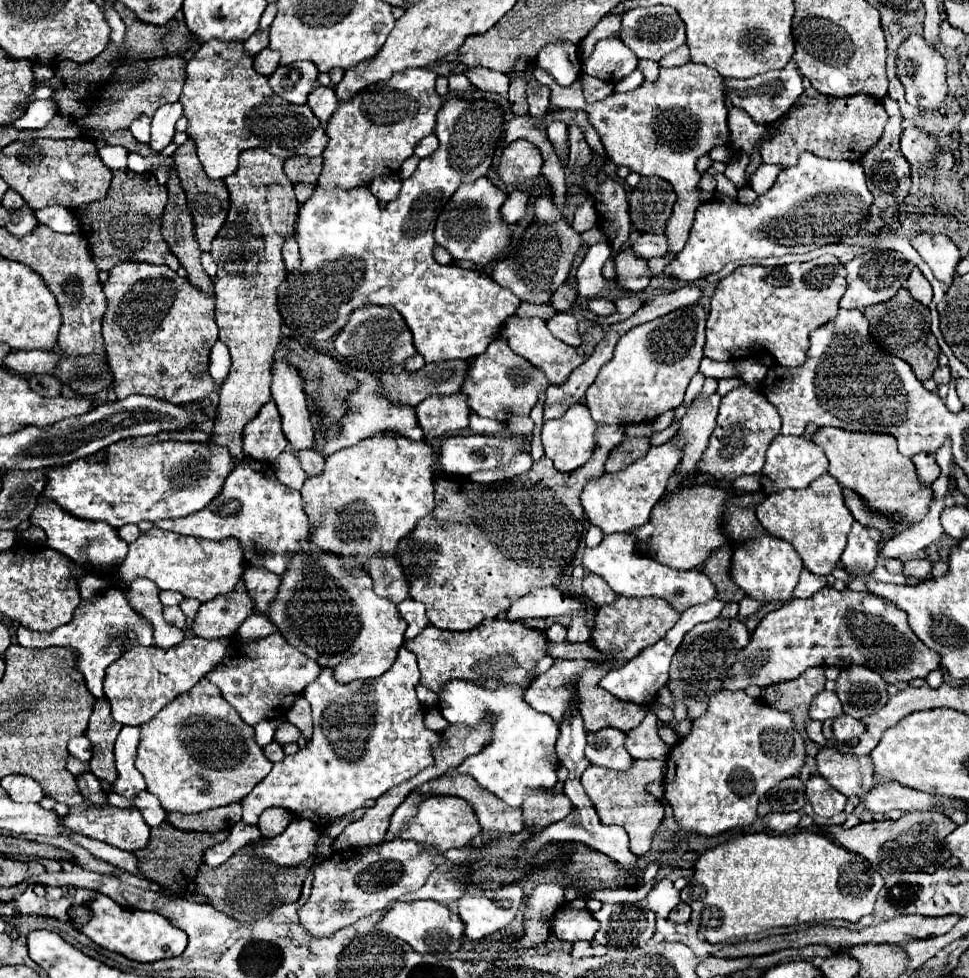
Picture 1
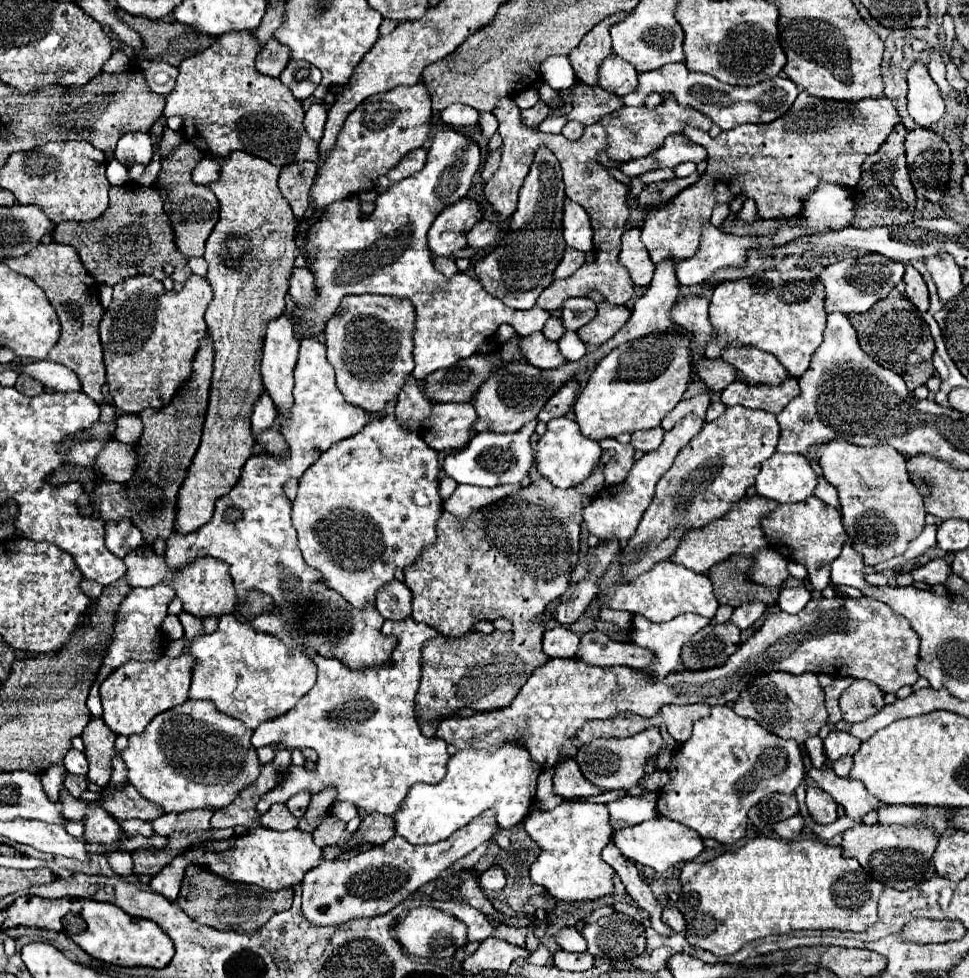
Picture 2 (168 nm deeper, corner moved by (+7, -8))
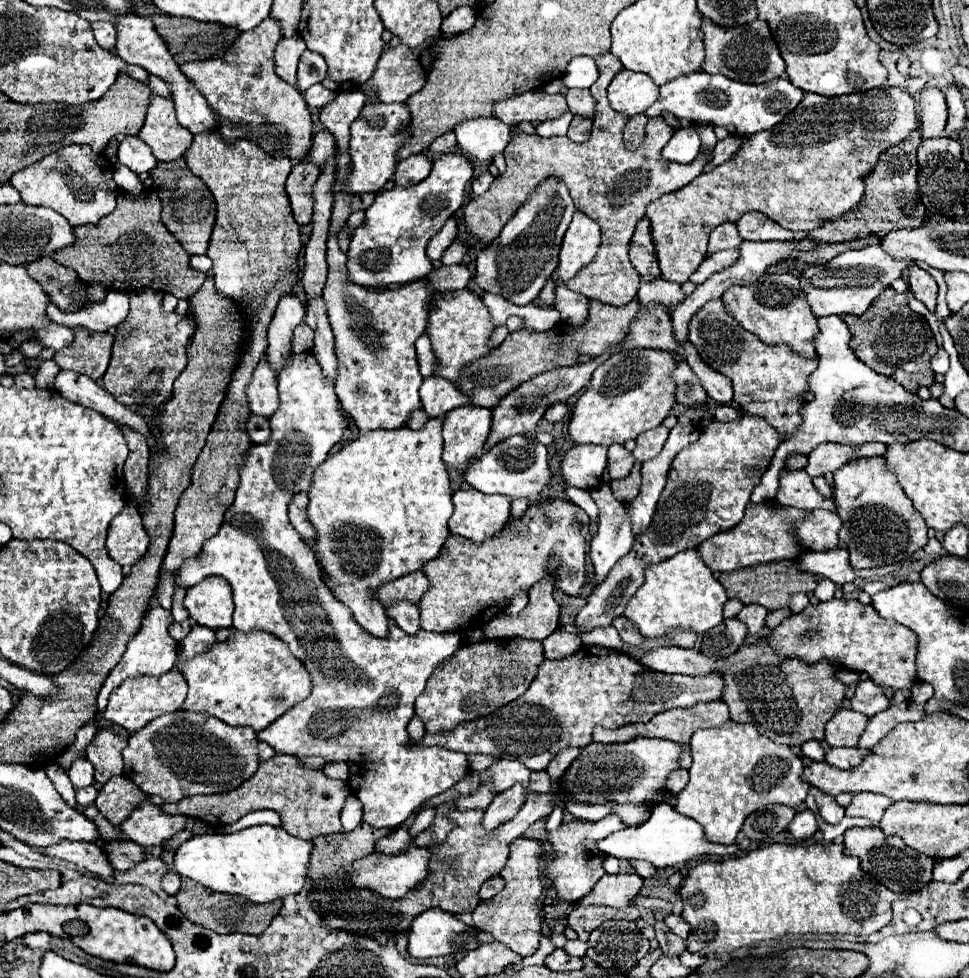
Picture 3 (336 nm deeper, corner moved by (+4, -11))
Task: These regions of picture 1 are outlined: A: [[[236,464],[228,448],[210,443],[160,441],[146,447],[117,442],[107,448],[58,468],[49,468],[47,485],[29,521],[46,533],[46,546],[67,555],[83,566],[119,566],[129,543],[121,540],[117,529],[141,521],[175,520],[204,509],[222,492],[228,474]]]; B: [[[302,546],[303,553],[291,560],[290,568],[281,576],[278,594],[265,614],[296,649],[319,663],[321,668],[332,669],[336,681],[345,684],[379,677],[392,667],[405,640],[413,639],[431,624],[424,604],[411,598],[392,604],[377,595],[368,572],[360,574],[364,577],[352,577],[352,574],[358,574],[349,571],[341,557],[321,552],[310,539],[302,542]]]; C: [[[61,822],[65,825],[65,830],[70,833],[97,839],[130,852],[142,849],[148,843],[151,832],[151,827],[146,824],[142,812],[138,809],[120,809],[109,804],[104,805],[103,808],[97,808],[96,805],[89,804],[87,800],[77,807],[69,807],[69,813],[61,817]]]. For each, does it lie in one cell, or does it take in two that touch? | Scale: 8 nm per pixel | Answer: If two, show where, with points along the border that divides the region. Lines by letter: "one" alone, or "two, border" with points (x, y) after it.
A: two, border (42, 495), (45, 499), (53, 500), (59, 506), (79, 518), (105, 521), (116, 530)
B: two, border (397, 604), (397, 611), (406, 624), (404, 631), (405, 639)
C: one

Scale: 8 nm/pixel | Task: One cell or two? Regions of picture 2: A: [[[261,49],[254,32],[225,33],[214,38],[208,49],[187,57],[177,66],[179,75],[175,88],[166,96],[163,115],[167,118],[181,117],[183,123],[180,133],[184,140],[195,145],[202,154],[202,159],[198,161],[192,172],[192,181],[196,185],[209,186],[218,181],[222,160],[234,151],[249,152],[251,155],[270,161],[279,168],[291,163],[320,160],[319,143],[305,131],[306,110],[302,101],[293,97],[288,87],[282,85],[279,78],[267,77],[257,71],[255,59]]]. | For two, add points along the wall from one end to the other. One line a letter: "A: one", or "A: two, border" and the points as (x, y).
A: one

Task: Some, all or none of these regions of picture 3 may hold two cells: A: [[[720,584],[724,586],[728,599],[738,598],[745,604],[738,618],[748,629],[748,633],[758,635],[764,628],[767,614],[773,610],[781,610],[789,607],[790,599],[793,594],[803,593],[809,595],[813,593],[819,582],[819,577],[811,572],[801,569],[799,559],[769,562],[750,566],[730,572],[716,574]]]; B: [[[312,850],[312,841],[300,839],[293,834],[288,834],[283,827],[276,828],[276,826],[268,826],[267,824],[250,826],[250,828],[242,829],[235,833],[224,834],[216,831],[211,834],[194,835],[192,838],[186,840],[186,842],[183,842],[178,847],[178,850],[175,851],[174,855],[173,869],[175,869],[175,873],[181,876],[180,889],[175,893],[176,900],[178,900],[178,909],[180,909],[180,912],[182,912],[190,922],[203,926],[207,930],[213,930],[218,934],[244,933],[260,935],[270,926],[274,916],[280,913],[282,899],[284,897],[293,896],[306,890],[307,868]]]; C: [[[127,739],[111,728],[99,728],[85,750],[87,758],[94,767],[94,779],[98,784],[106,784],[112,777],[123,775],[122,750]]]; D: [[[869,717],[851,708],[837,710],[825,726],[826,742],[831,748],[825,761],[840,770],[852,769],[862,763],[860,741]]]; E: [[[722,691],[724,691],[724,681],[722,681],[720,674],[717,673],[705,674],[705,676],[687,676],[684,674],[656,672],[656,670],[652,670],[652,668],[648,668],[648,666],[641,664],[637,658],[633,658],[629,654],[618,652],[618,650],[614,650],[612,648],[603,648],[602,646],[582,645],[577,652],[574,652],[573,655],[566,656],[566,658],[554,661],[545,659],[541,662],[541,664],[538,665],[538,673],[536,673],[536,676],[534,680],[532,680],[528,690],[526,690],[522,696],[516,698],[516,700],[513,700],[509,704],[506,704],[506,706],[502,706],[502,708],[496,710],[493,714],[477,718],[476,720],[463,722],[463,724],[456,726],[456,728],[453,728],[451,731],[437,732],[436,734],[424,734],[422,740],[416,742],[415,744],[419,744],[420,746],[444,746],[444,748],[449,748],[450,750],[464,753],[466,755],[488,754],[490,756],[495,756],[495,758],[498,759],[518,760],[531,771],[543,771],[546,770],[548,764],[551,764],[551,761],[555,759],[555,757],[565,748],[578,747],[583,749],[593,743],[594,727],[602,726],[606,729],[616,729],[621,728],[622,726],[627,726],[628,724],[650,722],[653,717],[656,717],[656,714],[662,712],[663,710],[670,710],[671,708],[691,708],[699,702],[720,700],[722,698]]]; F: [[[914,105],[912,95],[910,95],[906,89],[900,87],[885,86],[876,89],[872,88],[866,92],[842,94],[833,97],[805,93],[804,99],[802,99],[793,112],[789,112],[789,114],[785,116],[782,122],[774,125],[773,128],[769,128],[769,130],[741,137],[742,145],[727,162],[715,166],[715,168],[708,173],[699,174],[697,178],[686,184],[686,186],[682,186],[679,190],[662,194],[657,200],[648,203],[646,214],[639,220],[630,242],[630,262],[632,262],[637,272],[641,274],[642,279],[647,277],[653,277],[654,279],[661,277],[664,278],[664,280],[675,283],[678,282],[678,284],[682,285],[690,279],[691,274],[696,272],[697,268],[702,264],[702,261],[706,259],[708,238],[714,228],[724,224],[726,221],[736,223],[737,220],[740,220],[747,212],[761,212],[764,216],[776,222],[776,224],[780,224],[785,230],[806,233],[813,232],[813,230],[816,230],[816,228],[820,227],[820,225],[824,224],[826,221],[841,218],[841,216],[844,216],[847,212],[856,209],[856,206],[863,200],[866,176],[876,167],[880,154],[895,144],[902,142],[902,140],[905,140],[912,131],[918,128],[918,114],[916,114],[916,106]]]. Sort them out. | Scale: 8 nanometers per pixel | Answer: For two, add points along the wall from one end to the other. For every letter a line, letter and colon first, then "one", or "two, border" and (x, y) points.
A: two, border (745, 605), (747, 603), (760, 603), (768, 611)
B: two, border (181, 877), (189, 877), (213, 891), (242, 895), (254, 903), (281, 899)
C: one
D: two, border (831, 747), (845, 746), (859, 747)
E: one
F: two, border (645, 214), (650, 223), (651, 237), (661, 276)

